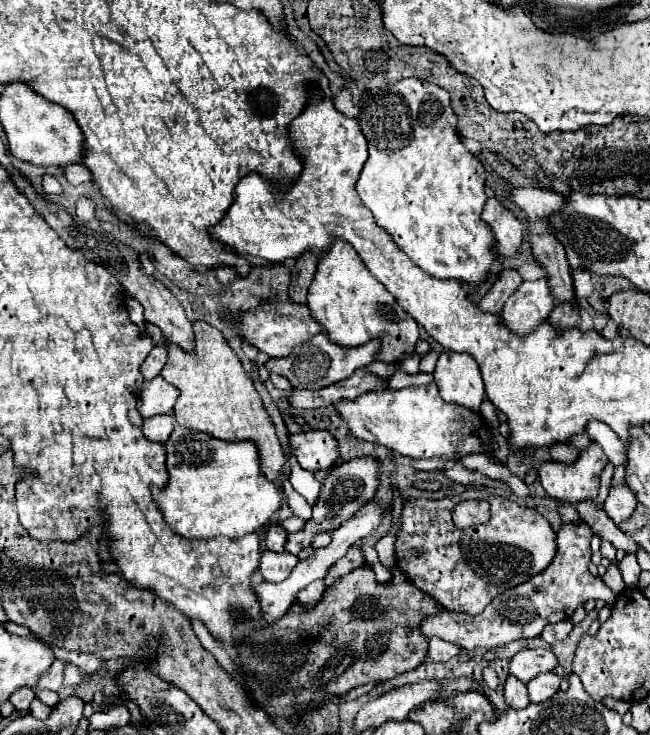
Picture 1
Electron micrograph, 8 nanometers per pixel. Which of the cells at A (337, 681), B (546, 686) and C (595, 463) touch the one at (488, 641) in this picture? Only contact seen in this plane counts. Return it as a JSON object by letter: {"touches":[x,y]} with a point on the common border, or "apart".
{"A":{"touches":[425,620]},"B":"apart","C":{"touches":[582,500]}}

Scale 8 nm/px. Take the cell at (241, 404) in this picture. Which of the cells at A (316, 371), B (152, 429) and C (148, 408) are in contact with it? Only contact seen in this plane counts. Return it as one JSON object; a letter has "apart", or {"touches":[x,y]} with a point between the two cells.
{"A":"apart","B":{"touches":[174,418]},"C":{"touches":[176,388]}}

